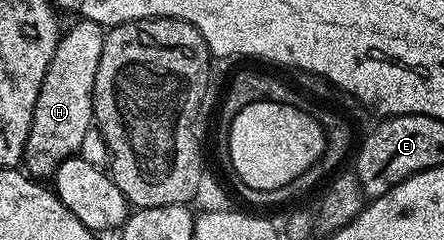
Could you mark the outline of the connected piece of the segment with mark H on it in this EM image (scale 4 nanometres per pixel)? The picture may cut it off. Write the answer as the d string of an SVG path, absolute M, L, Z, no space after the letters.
M79 19L76 22L68 33L66 30L60 36L37 95L37 107L33 111L33 123L29 127L22 160L26 172L36 179L50 178L61 162L76 156L82 150L79 148L87 132L93 129L95 76L103 54L105 29L92 21Z

